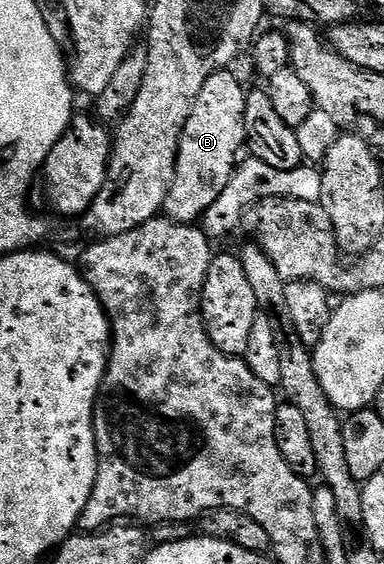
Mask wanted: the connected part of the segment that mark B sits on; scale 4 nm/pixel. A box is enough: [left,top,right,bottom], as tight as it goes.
[165,71,248,222]

